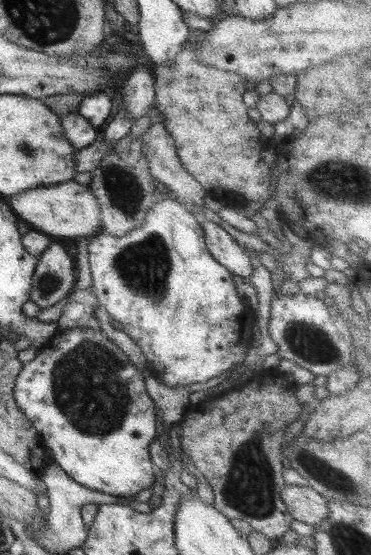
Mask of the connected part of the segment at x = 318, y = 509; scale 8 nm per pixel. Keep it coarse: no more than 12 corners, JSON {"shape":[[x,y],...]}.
{"shape":[[285,484],[292,519],[313,526],[327,519],[328,500],[310,486]]}

